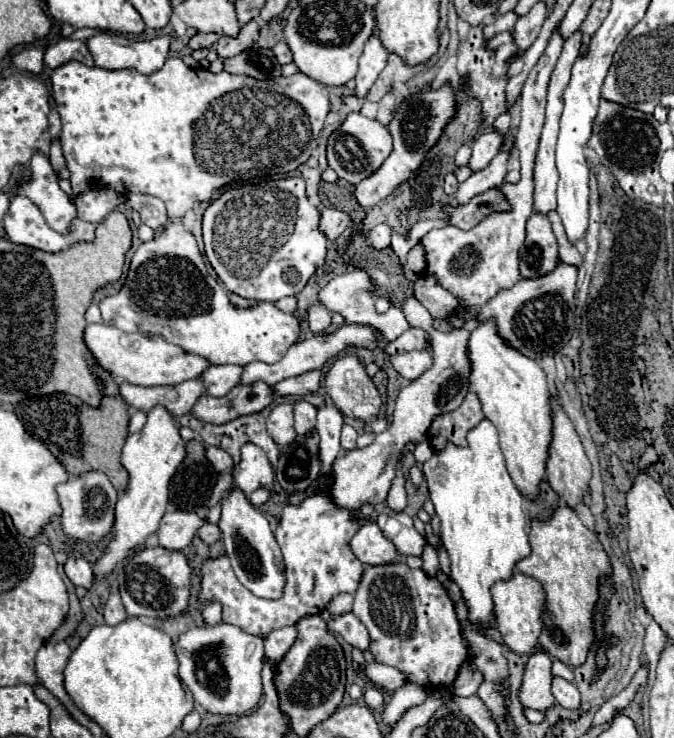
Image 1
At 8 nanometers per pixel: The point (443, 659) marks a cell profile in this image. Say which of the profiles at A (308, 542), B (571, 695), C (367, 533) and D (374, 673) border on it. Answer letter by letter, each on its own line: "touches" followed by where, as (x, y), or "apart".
A: touches (360, 580)
B: apart
C: touches (379, 564)
D: touches (393, 667)

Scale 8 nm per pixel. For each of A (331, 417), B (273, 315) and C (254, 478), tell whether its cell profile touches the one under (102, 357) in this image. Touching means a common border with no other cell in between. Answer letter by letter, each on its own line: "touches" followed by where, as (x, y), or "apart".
A: apart
B: touches (162, 337)
C: apart

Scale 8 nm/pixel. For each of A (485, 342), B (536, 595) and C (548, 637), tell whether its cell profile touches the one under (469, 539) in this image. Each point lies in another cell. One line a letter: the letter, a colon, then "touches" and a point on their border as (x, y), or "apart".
A: touches (504, 457)
B: touches (492, 598)
C: touches (529, 544)

